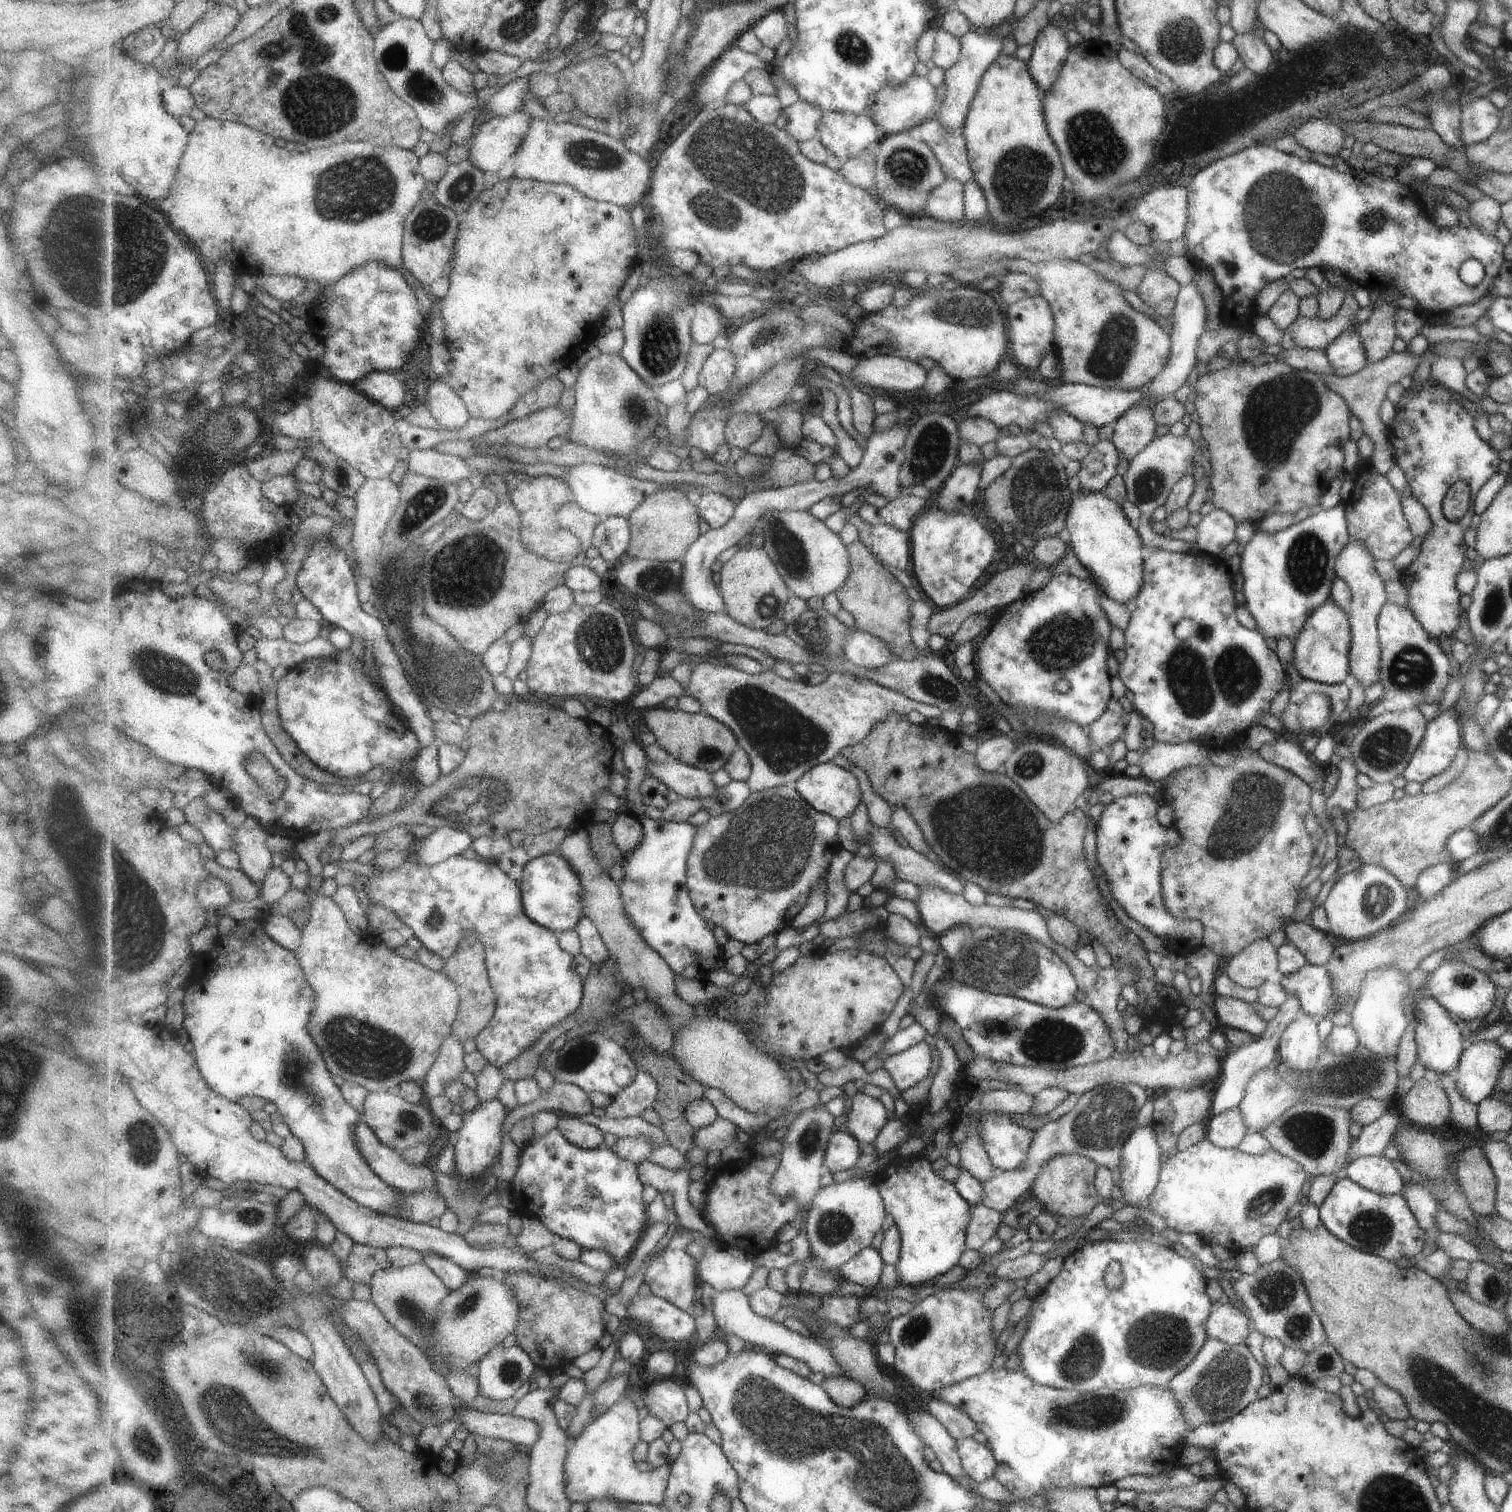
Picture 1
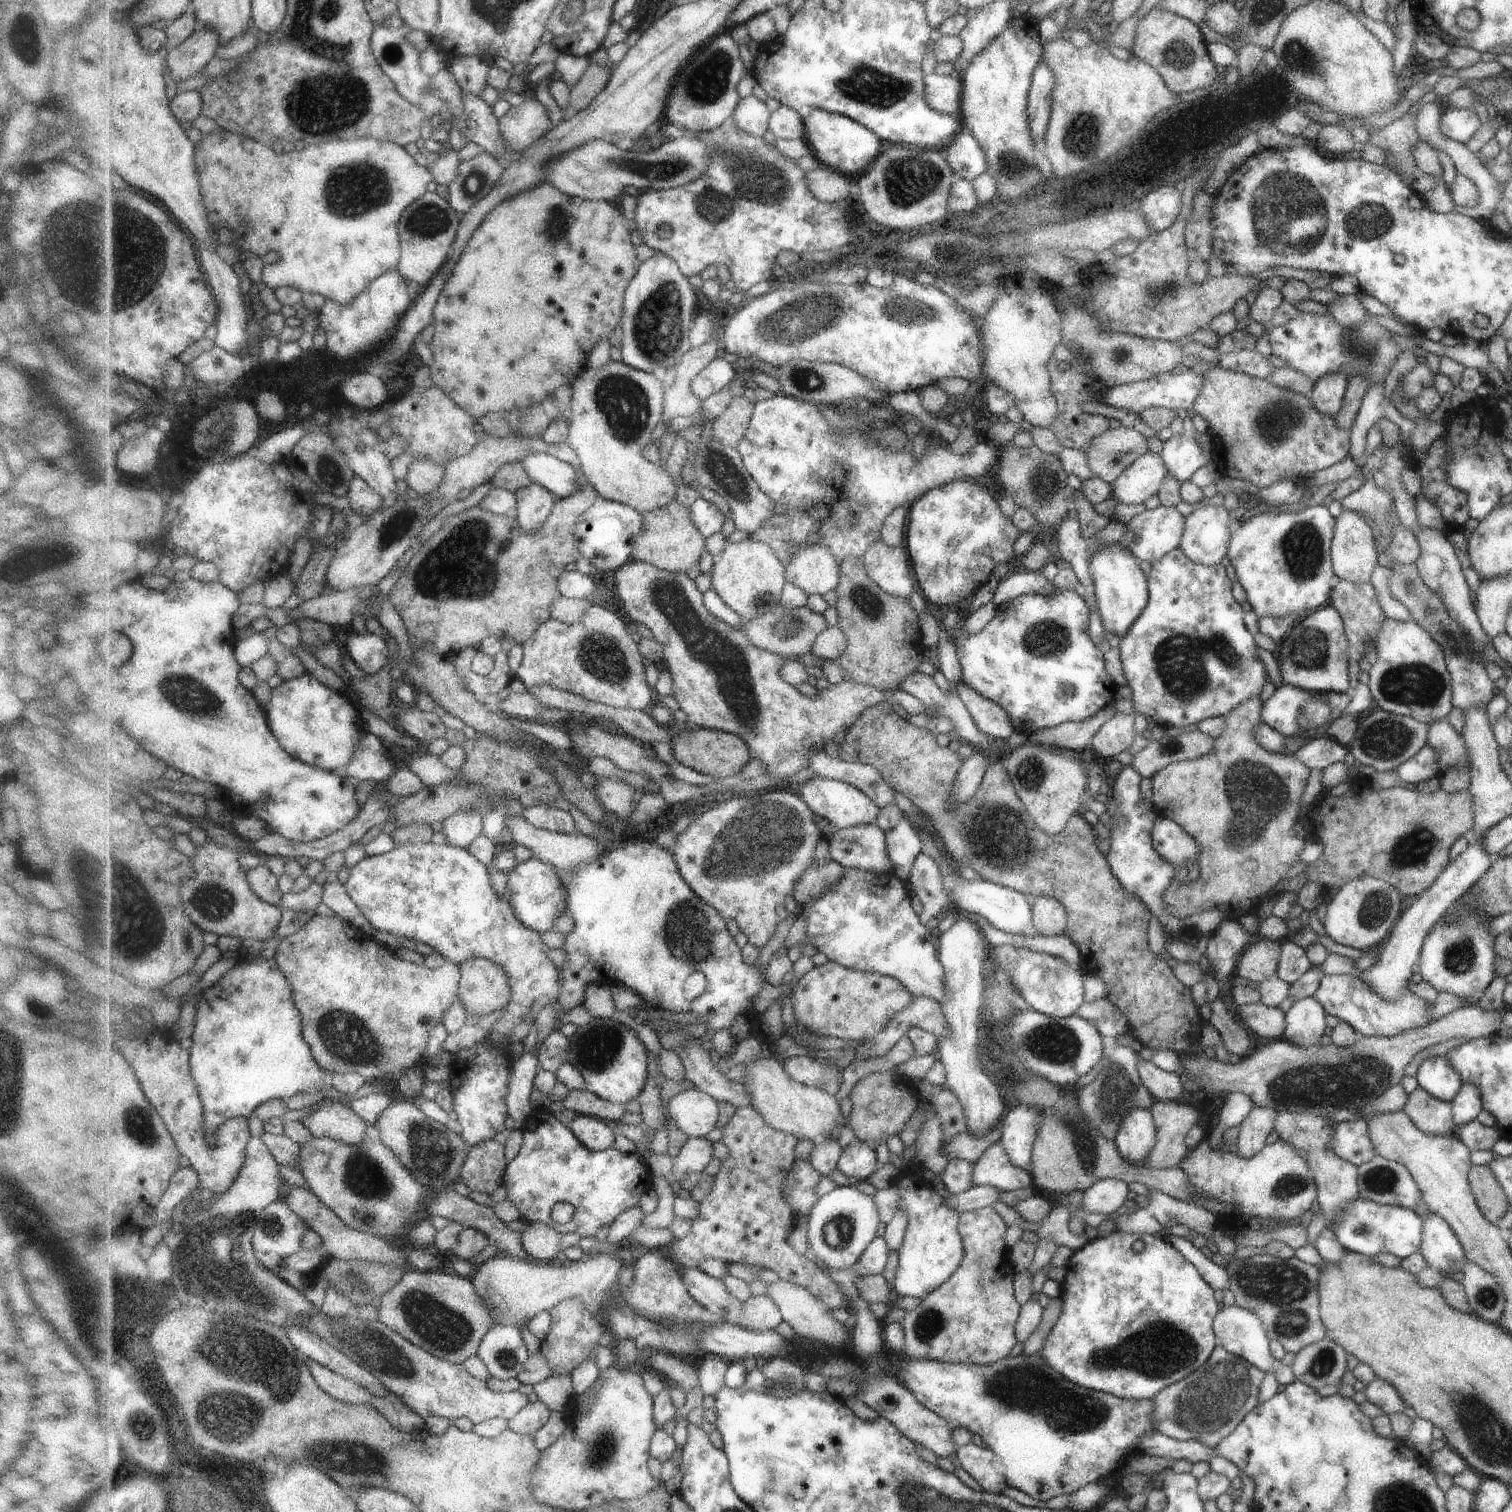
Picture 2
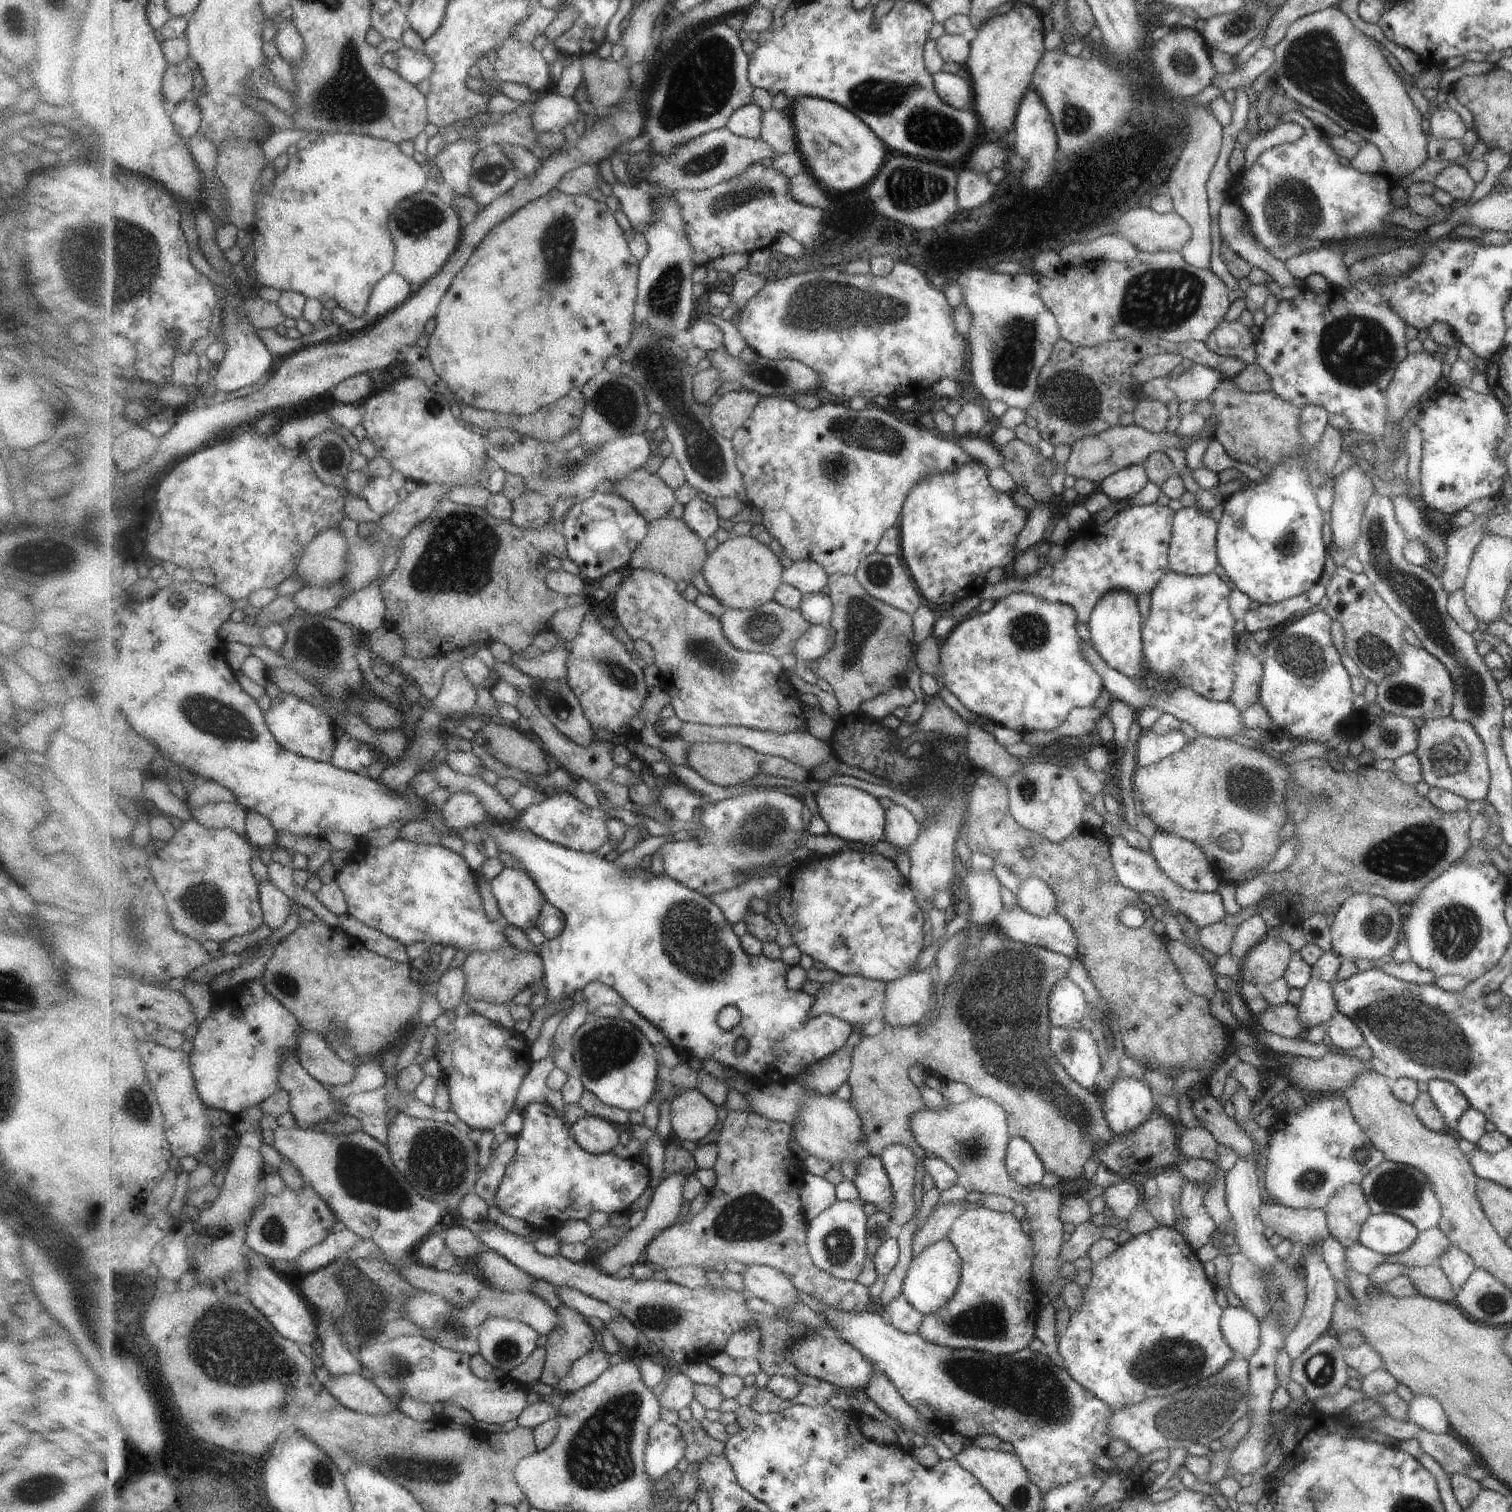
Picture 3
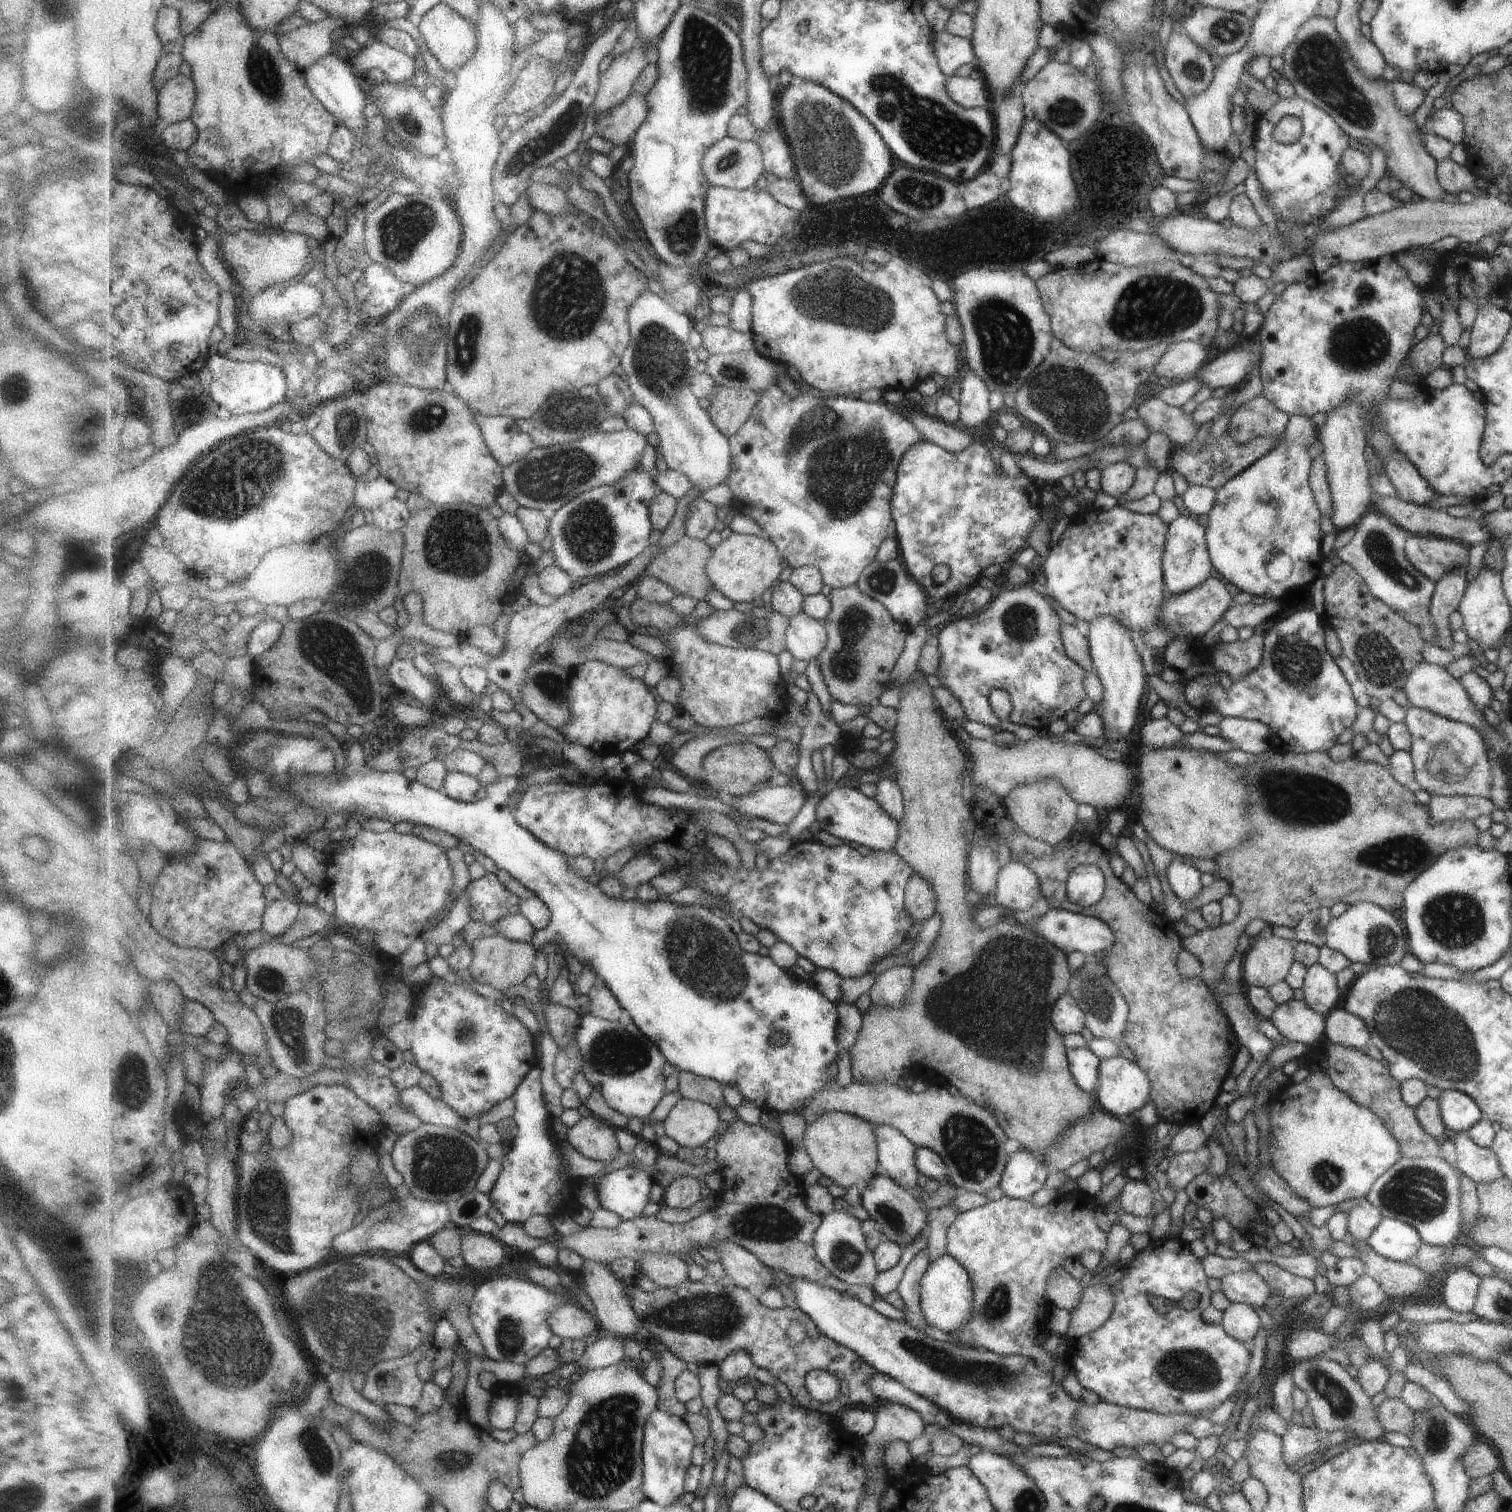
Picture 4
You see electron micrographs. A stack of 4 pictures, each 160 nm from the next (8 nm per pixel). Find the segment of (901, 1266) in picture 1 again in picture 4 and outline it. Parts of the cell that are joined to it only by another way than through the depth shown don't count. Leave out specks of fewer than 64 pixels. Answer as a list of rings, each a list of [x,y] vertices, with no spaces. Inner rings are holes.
[[[951,1254],[941,1256],[930,1264],[921,1278],[921,1316],[920,1320],[931,1328],[954,1335],[969,1326],[973,1320],[973,1282],[967,1269],[963,1268]]]

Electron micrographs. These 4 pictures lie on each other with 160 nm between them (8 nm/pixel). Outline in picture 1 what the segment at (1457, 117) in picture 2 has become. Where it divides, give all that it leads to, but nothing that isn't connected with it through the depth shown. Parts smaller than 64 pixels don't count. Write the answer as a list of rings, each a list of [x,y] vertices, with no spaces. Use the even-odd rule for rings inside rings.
[[[1486,96],[1462,106],[1459,114],[1460,139],[1466,147],[1487,138],[1497,130],[1501,110],[1497,109]]]

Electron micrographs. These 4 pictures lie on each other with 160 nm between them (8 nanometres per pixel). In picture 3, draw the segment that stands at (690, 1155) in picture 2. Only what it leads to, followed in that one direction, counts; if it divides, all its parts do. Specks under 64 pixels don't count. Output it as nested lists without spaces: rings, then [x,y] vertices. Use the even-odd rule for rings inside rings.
[[[679,1171],[675,1174],[665,1177],[655,1188],[652,1200],[646,1208],[646,1215],[643,1220],[634,1228],[630,1229],[628,1235],[624,1236],[618,1245],[613,1245],[607,1249],[594,1262],[595,1266],[601,1269],[605,1274],[615,1275],[623,1266],[632,1266],[635,1263],[644,1261],[643,1254],[646,1246],[661,1232],[671,1225],[674,1225],[683,1210],[684,1186],[687,1179],[691,1176],[689,1171]],[[485,1248],[480,1251],[475,1256],[475,1266],[481,1269],[482,1277],[487,1278],[493,1286],[510,1293],[533,1293],[535,1282],[538,1280],[501,1256],[495,1249]]]

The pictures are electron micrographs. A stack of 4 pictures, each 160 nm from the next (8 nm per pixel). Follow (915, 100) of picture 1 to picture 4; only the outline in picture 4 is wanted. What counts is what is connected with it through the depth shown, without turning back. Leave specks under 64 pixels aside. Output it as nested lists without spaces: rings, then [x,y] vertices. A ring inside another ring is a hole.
[[[947,77],[947,92],[949,96],[965,107],[991,108],[992,91],[985,78],[973,80],[969,77]]]

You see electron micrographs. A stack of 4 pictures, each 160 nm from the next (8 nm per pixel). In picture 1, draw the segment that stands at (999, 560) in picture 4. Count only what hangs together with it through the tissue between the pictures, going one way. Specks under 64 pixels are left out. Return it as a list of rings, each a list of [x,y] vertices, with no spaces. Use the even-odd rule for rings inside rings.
[[[934,500],[910,530],[911,556],[918,584],[939,608],[955,607],[971,597],[975,582],[985,574],[995,560],[999,548],[993,538],[995,529],[975,516],[975,506],[965,505],[960,511],[948,512],[938,508]]]

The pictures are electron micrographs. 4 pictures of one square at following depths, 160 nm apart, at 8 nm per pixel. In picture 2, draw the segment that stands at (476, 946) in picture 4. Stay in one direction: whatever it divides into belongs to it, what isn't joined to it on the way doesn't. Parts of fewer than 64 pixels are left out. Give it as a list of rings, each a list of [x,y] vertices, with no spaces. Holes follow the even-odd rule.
[[[481,957],[465,961],[459,965],[459,968],[461,973],[459,1002],[465,1007],[467,1018],[493,1014],[497,1010],[503,1010],[509,1004],[512,990],[504,968]]]

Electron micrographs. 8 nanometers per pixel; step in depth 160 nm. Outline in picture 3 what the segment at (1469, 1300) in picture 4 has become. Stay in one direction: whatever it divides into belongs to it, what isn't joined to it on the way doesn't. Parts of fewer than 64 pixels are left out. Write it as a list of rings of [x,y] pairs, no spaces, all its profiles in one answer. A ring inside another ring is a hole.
[[[1449,1245],[1440,1255],[1436,1265],[1446,1276],[1446,1280],[1457,1292],[1465,1279],[1473,1272],[1476,1266],[1472,1263],[1470,1256],[1458,1249],[1456,1246]]]

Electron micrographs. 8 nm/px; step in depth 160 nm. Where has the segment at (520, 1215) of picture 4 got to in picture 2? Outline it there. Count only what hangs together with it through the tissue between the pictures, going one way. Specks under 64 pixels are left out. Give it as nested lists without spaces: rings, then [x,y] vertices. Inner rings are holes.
[[[539,1107],[532,1111],[525,1126],[523,1126],[524,1141],[519,1154],[510,1160],[505,1171],[503,1187],[506,1188],[506,1198],[511,1200],[522,1214],[522,1220],[541,1221],[559,1232],[576,1232],[582,1239],[593,1237],[601,1226],[611,1226],[625,1210],[639,1206],[643,1194],[653,1189],[655,1177],[641,1154],[623,1153],[615,1147],[602,1151],[587,1148],[572,1131],[570,1126],[559,1122],[549,1107]],[[557,1202],[569,1202],[574,1208],[574,1215],[568,1223],[560,1224],[551,1218],[551,1210]]]

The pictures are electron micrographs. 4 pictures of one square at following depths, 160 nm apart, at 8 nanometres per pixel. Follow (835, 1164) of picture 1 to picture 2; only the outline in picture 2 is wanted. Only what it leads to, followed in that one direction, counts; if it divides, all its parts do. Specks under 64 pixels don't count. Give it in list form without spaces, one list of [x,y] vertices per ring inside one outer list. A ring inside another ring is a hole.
[[[854,1139],[842,1149],[836,1164],[836,1168],[843,1174],[854,1177],[858,1181],[867,1180],[879,1167],[873,1147],[859,1139]]]

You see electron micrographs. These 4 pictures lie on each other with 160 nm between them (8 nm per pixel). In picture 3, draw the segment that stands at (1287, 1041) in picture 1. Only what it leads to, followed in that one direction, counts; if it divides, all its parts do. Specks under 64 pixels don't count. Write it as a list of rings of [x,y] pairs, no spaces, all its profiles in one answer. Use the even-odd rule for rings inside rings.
[[[1309,979],[1296,1004],[1298,1021],[1305,1030],[1322,1025],[1335,1012],[1334,993],[1330,982]]]

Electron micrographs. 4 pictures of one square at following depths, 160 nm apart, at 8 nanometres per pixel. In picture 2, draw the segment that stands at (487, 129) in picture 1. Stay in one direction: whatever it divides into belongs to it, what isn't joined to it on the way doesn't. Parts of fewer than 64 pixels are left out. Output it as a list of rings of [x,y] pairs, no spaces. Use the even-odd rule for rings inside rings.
[[[527,98],[518,106],[511,106],[500,118],[500,129],[504,140],[515,150],[523,151],[531,146],[539,137],[549,132],[553,126],[549,122],[547,108],[536,99]]]

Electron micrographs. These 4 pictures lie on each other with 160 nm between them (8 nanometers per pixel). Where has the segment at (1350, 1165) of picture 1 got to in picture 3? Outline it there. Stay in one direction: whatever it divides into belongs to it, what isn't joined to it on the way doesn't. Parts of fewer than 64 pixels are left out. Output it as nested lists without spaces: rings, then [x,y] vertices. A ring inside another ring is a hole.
[[[1383,1159],[1361,1177],[1359,1185],[1371,1215],[1389,1213],[1404,1218],[1418,1231],[1439,1225],[1438,1200],[1419,1169]]]

